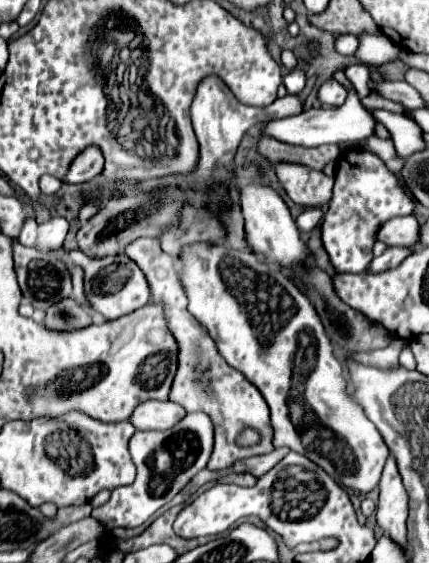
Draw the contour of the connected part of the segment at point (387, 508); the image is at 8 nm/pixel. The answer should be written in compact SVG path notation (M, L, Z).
M391 455L385 463L381 481L379 481L379 505L375 511L377 523L385 529L385 533L397 541L399 545L407 547L407 527L405 527L405 519L407 519L407 491L403 487L395 457Z

